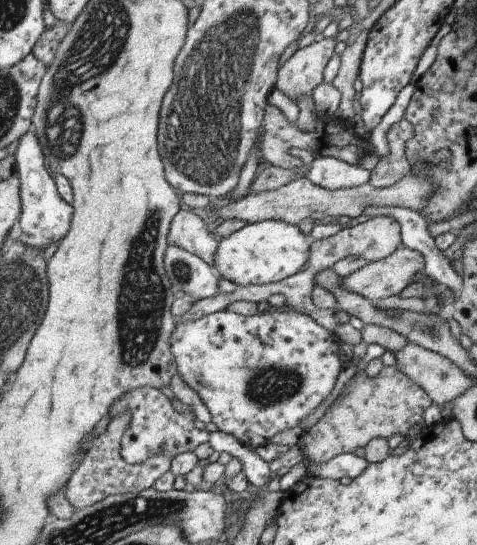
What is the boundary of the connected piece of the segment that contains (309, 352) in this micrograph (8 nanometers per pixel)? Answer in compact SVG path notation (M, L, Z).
M222 310L210 314L205 319L196 320L187 324L178 324L175 326L174 333L171 335L171 352L177 363L177 373L182 379L200 396L200 399L205 403L211 413L211 421L218 427L220 431L233 435L240 443L247 445L250 448L257 448L264 444L269 439L272 439L276 433L290 429L298 425L300 419L310 415L322 403L330 391L332 391L336 378L339 376L341 369L346 367L346 364L340 362L338 356L339 339L336 335L332 335L327 329L318 325L317 321L311 318L310 315L301 314L296 311L288 312L256 312L251 316L243 316Z

